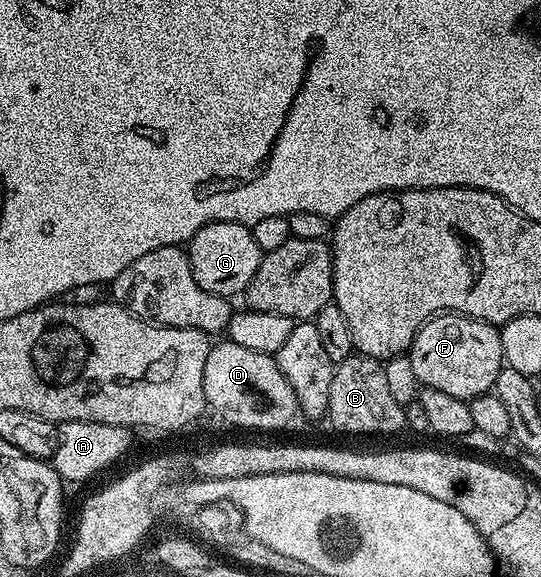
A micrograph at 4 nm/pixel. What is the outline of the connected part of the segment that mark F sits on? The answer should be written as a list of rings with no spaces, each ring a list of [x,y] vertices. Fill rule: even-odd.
[[[442,314],[426,322],[409,347],[407,359],[418,385],[443,390],[443,394],[466,402],[486,395],[505,364],[500,331],[464,314]]]

